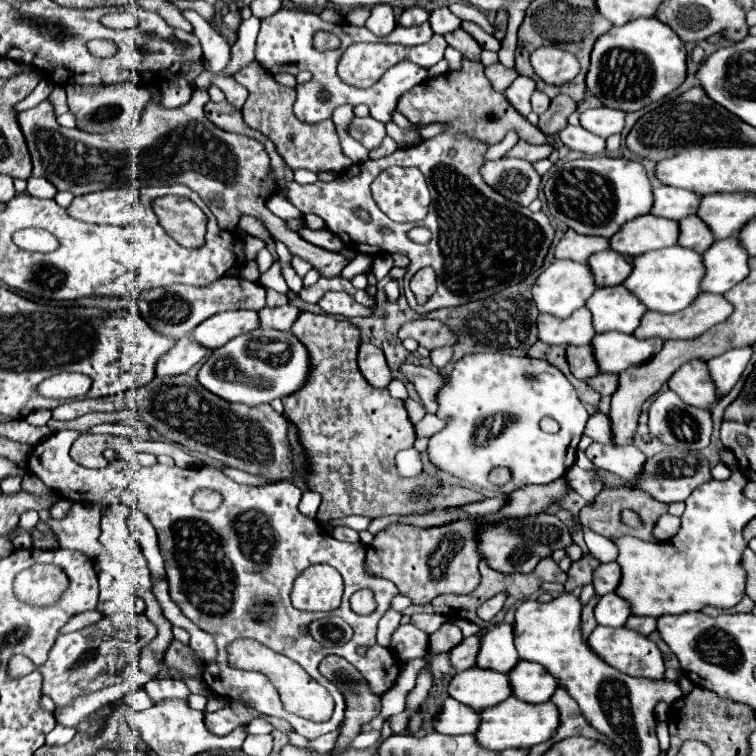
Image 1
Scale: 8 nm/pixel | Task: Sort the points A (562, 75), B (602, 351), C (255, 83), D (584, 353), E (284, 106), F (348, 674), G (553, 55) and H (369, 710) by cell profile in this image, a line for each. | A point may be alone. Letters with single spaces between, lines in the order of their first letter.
A G
B
C E
D
F H

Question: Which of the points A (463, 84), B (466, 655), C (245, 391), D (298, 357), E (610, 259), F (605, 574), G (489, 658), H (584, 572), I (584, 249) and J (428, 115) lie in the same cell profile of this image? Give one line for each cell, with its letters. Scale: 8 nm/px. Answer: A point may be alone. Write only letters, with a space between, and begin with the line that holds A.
A J
B
C D
E
F
G
H
I

